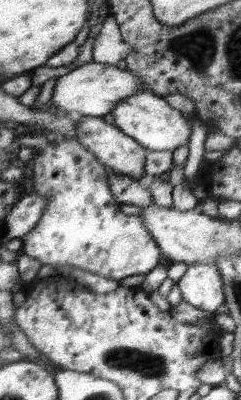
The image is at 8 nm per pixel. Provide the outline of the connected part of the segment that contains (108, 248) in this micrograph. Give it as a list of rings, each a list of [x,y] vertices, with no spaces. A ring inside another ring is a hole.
[[[16,133],[16,147],[18,146],[31,146],[37,151],[28,166],[30,178],[33,180],[33,194],[48,198],[45,210],[36,222],[35,228],[20,238],[23,244],[22,253],[39,260],[43,265],[49,265],[56,269],[69,264],[72,268],[81,268],[81,270],[119,282],[127,276],[134,276],[134,274],[146,275],[158,265],[162,256],[160,248],[146,227],[144,218],[121,212],[120,205],[111,194],[105,166],[88,147],[70,136],[62,138],[62,141],[58,141],[58,143],[50,143],[45,136]]]

